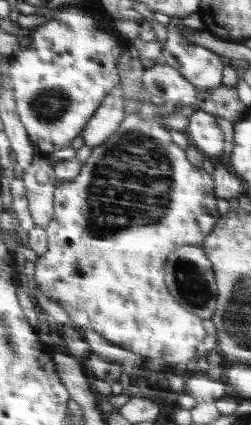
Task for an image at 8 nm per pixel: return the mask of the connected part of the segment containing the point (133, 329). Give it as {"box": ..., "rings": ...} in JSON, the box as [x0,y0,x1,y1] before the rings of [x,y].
{"box":[34,113,217,364],"rings":[[[137,113],[125,115],[123,122],[119,128],[107,139],[102,145],[92,149],[91,157],[87,159],[83,167],[79,171],[77,177],[72,181],[64,181],[58,183],[54,191],[54,216],[53,219],[46,225],[46,239],[48,248],[44,254],[38,256],[35,264],[34,277],[36,283],[50,300],[57,302],[67,311],[71,319],[71,324],[74,324],[77,329],[81,327],[91,327],[101,337],[115,345],[123,346],[129,351],[137,355],[143,355],[147,358],[164,359],[170,364],[190,363],[195,355],[195,347],[203,341],[205,337],[205,327],[201,317],[196,316],[194,312],[187,311],[186,308],[178,302],[170,294],[169,288],[165,282],[165,267],[169,255],[173,254],[181,246],[203,246],[205,237],[211,234],[213,226],[217,223],[217,203],[213,197],[213,179],[205,173],[203,167],[197,169],[191,165],[191,162],[185,159],[183,149],[177,147],[171,141],[169,129],[163,127],[163,119],[155,117],[152,121],[143,121]]]}

